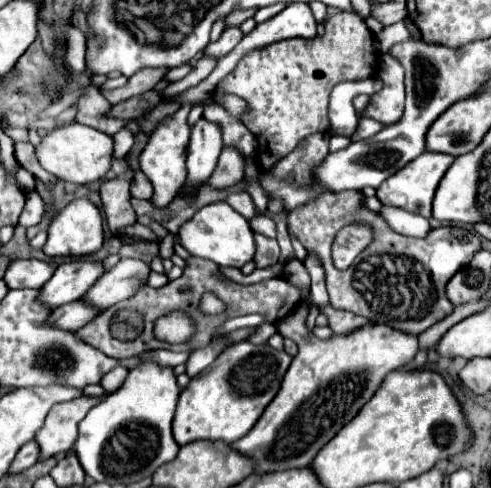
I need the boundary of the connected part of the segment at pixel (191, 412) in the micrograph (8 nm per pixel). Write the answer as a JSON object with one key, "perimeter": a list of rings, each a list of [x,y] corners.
{"perimeter":[[[239,342],[229,346],[209,368],[205,368],[205,372],[191,378],[189,386],[181,392],[173,418],[173,436],[177,444],[183,446],[195,440],[235,442],[243,438],[279,392],[289,364],[291,356],[269,344],[257,346]]]}

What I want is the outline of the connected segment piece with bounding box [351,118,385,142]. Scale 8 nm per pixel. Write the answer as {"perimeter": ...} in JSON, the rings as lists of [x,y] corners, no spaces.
{"perimeter":[[[359,120],[359,126],[355,130],[355,134],[351,136],[351,142],[357,142],[357,140],[365,140],[365,138],[371,138],[373,134],[377,134],[379,130],[383,130],[385,126],[377,126],[375,120]]]}

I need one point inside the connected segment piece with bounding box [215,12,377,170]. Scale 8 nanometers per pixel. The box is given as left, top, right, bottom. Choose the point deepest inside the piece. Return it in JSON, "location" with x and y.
{"location":[286,86]}

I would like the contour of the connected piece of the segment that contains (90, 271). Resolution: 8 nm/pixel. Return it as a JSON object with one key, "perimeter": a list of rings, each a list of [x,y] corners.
{"perimeter":[[[73,260],[61,264],[51,280],[41,288],[39,300],[51,308],[79,300],[103,276],[103,262]]]}

